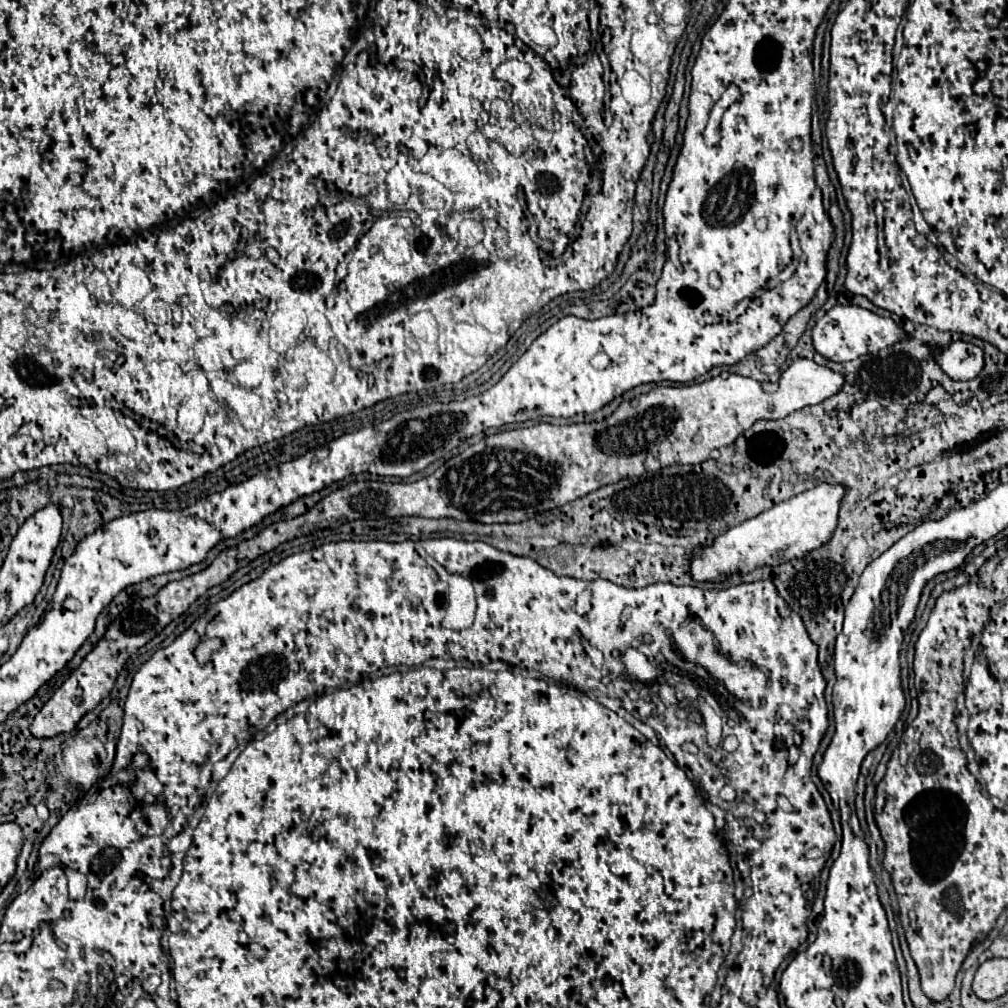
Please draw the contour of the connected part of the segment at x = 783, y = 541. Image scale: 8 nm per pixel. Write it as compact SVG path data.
M819 483L809 491L803 491L769 511L743 521L741 525L719 535L713 545L701 549L701 553L691 563L691 575L697 581L725 581L731 573L749 573L763 565L779 565L789 559L799 559L813 549L825 545L835 527L841 501L847 489L843 485Z

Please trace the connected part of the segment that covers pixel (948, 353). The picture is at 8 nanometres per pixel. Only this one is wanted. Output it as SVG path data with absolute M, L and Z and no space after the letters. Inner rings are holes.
M955 341L947 347L931 347L931 357L937 361L937 365L953 379L953 381L971 381L977 377L985 365L983 359L983 349L965 343L965 341Z

